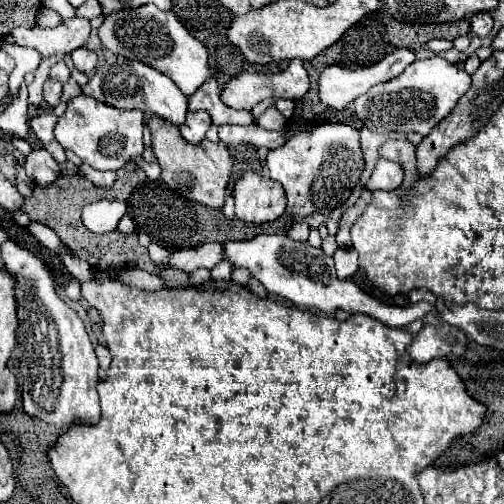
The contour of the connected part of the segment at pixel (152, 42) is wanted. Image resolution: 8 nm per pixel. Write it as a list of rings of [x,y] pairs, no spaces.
[[[143,5],[137,9],[111,13],[99,27],[99,37],[105,49],[127,59],[143,61],[145,65],[165,73],[185,95],[193,95],[207,79],[211,79],[205,45],[197,41],[171,11],[165,13],[155,5]]]

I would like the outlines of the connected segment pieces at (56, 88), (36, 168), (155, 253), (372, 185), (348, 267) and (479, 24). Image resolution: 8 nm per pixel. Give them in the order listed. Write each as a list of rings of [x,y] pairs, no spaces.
[[[47,79],[45,85],[43,85],[43,93],[45,93],[45,101],[51,107],[55,107],[59,103],[59,97],[61,97],[61,83],[53,81],[53,79]]]
[[[33,149],[25,157],[23,169],[25,169],[29,181],[39,187],[47,187],[47,185],[55,183],[61,175],[59,163],[55,159],[51,159],[51,153],[47,153],[45,149]]]
[[[149,243],[147,251],[149,251],[149,257],[151,257],[151,261],[153,261],[153,263],[163,261],[163,259],[167,259],[167,257],[171,255],[171,251],[167,251],[165,247],[161,247],[161,245],[157,245],[157,243]]]
[[[379,159],[377,167],[375,167],[375,171],[367,183],[367,189],[371,189],[371,191],[375,191],[375,189],[393,191],[393,189],[401,187],[403,177],[405,177],[403,165],[389,161],[389,159]]]
[[[337,249],[335,255],[335,269],[339,279],[349,279],[357,271],[357,251],[355,249]]]
[[[475,13],[469,21],[471,21],[471,31],[477,37],[487,37],[493,29],[493,19],[489,13]]]

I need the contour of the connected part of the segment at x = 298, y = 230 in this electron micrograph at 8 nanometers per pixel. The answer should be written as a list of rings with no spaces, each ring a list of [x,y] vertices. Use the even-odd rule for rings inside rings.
[[[297,221],[297,223],[289,229],[287,235],[289,235],[291,239],[295,239],[295,241],[307,241],[309,231],[311,231],[311,229],[309,229],[309,225],[307,225],[305,221]]]

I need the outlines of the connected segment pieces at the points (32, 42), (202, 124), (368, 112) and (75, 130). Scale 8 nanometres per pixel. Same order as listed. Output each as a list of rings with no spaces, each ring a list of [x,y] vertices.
[[[75,17],[75,19],[63,21],[53,29],[43,29],[39,25],[31,29],[17,27],[12,30],[11,35],[17,45],[35,47],[45,59],[55,53],[71,53],[73,49],[83,47],[89,39],[89,33],[91,33],[89,19]]]
[[[189,111],[187,121],[179,125],[179,131],[187,143],[201,143],[207,129],[211,127],[211,117],[205,111]]]
[[[433,55],[429,59],[413,61],[399,77],[375,85],[369,93],[355,101],[355,113],[375,133],[419,133],[429,135],[431,129],[445,119],[457,105],[459,97],[469,89],[471,77],[465,69],[449,63],[447,59]]]
[[[77,95],[67,103],[67,111],[55,127],[57,141],[71,149],[83,163],[99,171],[119,171],[125,163],[143,153],[143,113],[139,109],[125,111],[87,95]]]

